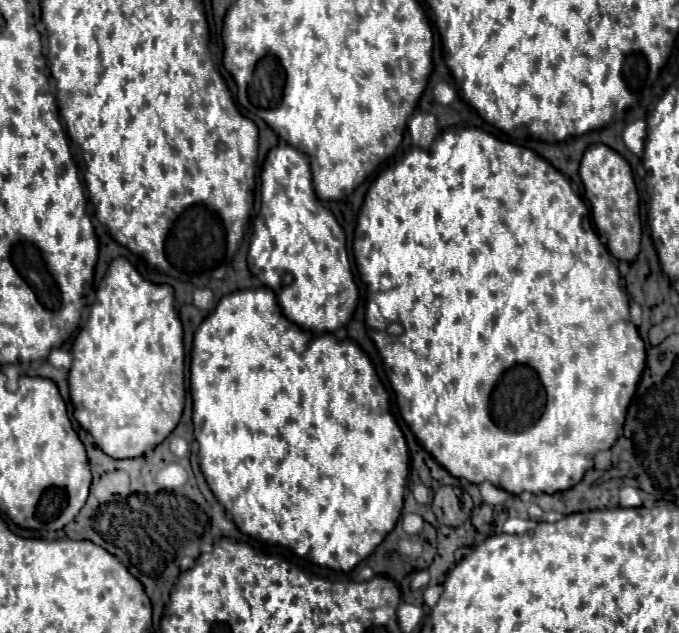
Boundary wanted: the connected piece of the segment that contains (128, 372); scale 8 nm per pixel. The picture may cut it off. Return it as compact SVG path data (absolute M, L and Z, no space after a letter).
M116 258L110 266L108 272L104 274L102 282L98 284L96 290L96 300L90 308L90 316L86 326L78 332L78 336L72 342L72 366L68 372L68 386L70 386L70 400L74 406L74 418L78 420L78 424L92 434L94 444L108 454L110 458L116 460L124 460L124 458L138 458L142 456L146 450L158 446L178 424L180 416L182 416L182 408L184 408L184 346L182 346L182 324L174 312L174 292L170 286L158 286L152 284L148 280L142 278L142 274L126 260L126 258Z

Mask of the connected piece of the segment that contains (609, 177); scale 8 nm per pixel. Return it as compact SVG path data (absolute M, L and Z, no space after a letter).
M604 144L590 146L580 162L580 178L584 194L592 206L596 230L606 240L610 254L616 260L634 262L640 252L640 214L638 214L638 192L628 162Z

